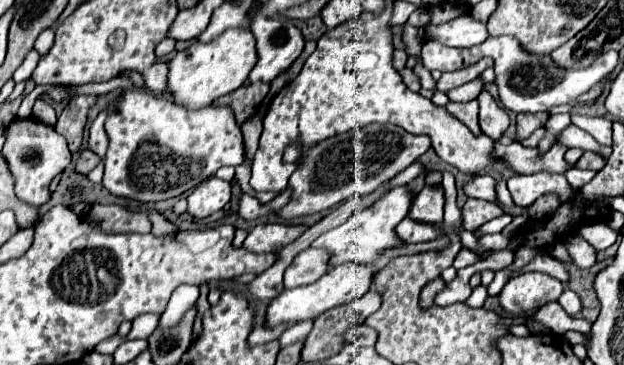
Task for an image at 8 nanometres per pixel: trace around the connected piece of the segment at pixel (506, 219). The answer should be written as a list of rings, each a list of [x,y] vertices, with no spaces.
[[[503,214],[503,216],[499,216],[499,218],[493,218],[493,220],[485,222],[485,224],[479,226],[475,232],[477,232],[477,234],[497,234],[497,232],[501,232],[511,220],[513,220],[511,214]]]

